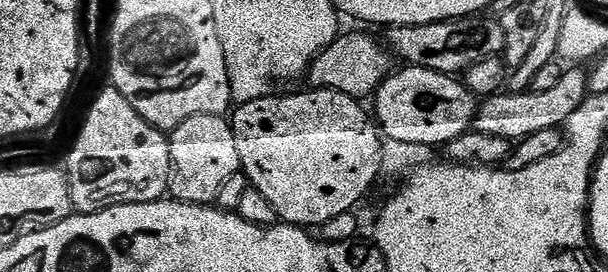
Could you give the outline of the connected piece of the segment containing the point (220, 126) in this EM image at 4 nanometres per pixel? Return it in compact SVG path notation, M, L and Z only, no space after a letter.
M200 114L191 116L191 120L183 120L168 135L169 147L171 148L171 160L173 161L173 177L169 179L169 194L176 201L207 206L216 203L223 184L231 180L231 176L242 173L241 161L239 160L239 148L235 148L235 136L228 117L220 114Z

